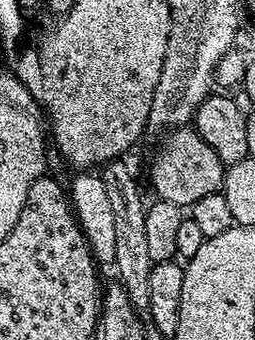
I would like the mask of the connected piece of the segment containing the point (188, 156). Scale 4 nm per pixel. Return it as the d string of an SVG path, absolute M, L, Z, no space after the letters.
M194 128L172 129L162 141L159 154L151 161L151 185L155 188L154 196L158 200L190 207L197 203L197 199L205 199L205 195L222 190L225 172L223 161L217 159L217 151L213 151L213 147L209 147L209 143L205 143L205 139L201 139Z

